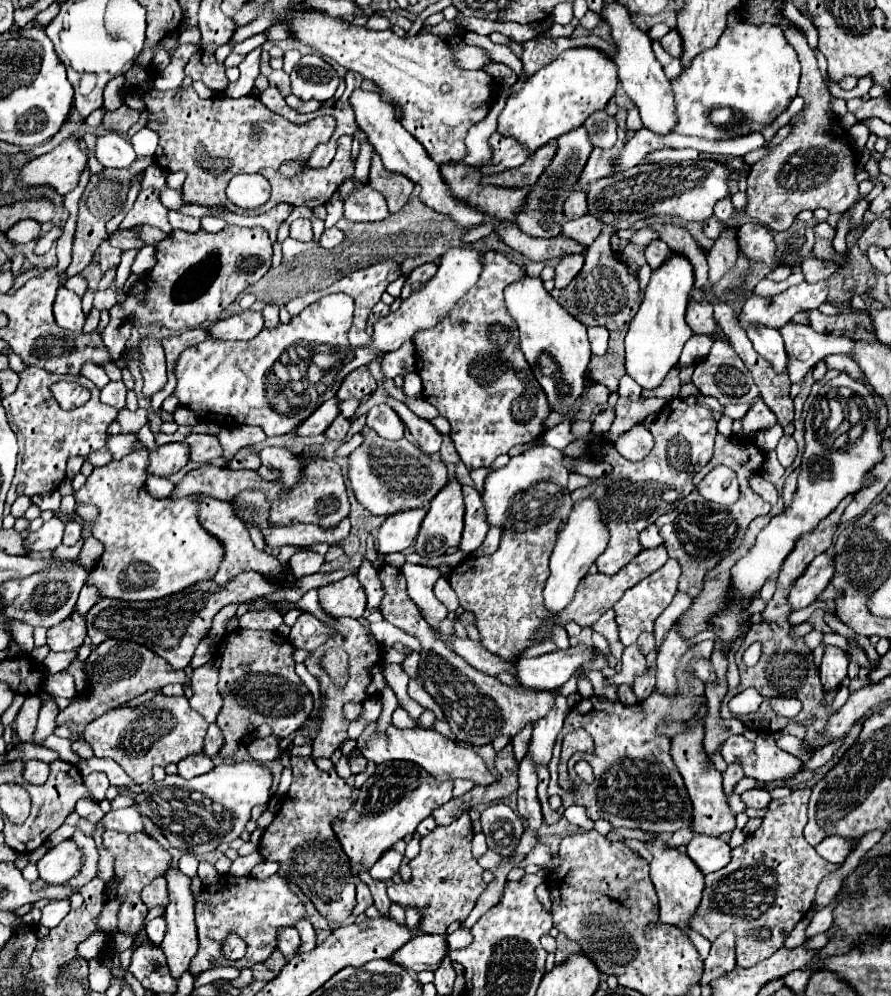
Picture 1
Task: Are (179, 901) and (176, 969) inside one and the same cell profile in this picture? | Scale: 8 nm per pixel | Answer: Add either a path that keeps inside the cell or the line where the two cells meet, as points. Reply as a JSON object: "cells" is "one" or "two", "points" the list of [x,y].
{"cells":"one","points":[[177,961]]}

